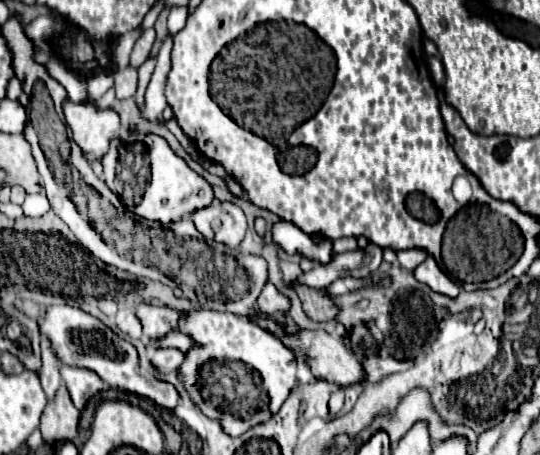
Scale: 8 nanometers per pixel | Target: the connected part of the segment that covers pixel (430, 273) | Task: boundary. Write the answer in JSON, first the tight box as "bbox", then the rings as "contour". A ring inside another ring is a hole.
{"bbox":[413,256,459,296],"contour":[[[427,256],[415,270],[413,270],[413,276],[427,284],[431,290],[439,292],[439,294],[447,294],[447,296],[457,296],[459,294],[459,284],[455,284],[435,262],[433,256]]]}

